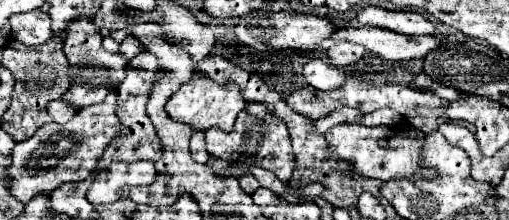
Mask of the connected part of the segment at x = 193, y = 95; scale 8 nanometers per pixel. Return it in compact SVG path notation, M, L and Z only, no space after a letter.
M201 75L199 79L193 79L193 81L181 85L181 89L169 97L169 101L165 105L165 111L175 121L191 123L193 129L207 131L209 127L219 127L223 131L231 131L237 115L245 107L247 107L247 103L245 103L245 99L241 95L241 89L235 81L227 81L225 85L219 85L217 81L209 79L207 75Z

